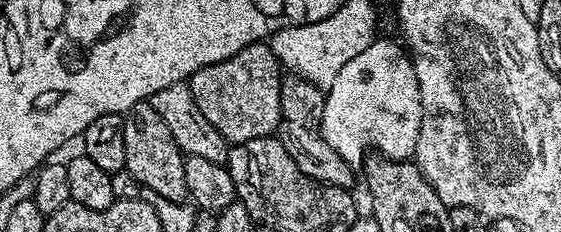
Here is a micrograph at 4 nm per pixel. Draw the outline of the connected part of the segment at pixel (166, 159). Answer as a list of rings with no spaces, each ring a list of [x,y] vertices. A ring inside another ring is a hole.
[[[148,102],[135,104],[129,112],[123,113],[123,117],[126,134],[126,162],[124,163],[126,171],[136,179],[141,189],[158,194],[162,198],[170,198],[170,202],[185,203],[188,200],[184,169],[185,153],[181,152],[178,142],[174,142],[174,134],[170,134],[170,126],[162,122],[158,110],[154,110]]]

